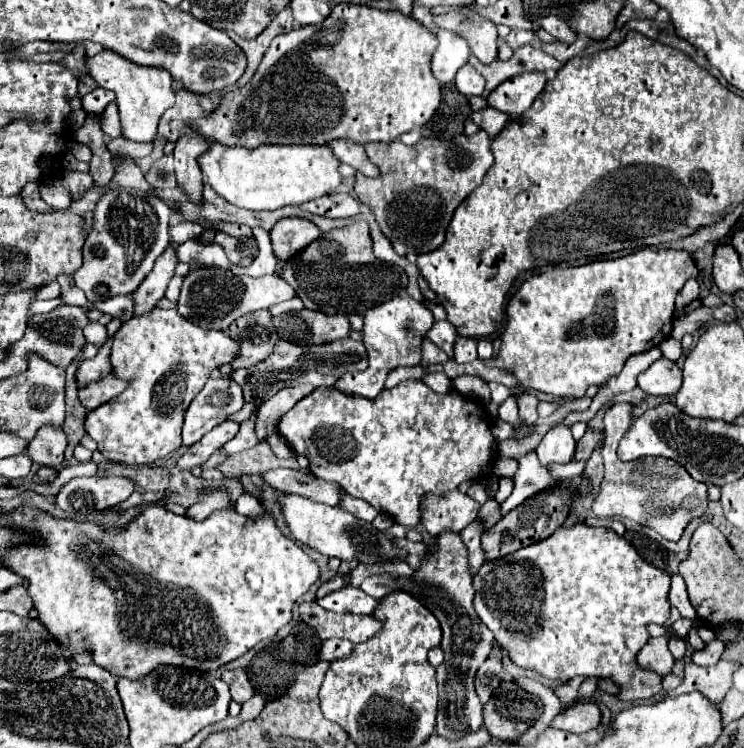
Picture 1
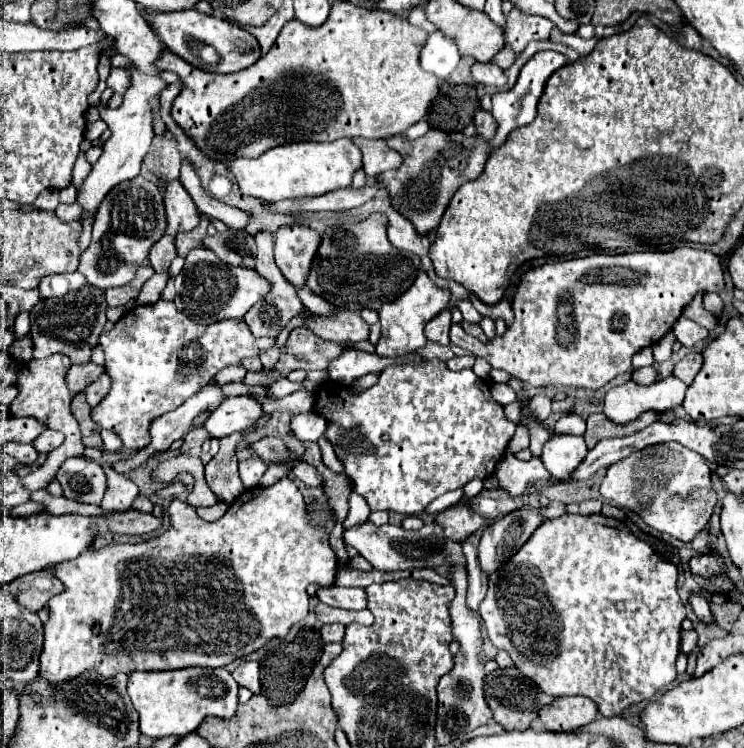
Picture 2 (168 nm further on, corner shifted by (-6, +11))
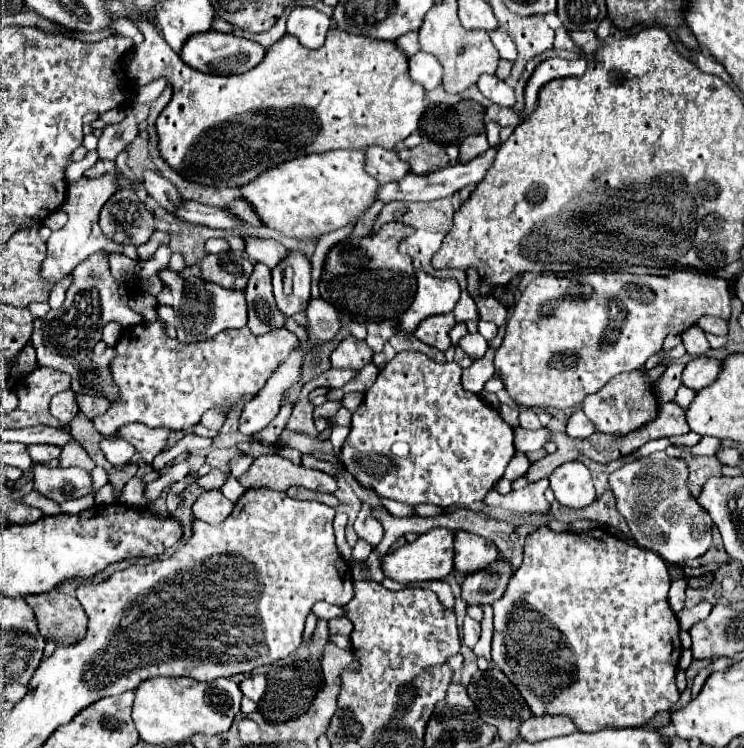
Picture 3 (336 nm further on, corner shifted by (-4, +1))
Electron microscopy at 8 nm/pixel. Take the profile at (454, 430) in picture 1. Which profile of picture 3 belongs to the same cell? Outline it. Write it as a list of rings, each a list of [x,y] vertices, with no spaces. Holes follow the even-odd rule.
[[[399,352],[379,372],[373,386],[365,392],[363,404],[353,414],[351,432],[341,454],[347,472],[379,496],[409,506],[435,504],[441,508],[469,508],[471,504],[481,502],[503,476],[515,454],[513,428],[477,394],[463,390],[461,372],[457,362],[439,364],[421,352]]]

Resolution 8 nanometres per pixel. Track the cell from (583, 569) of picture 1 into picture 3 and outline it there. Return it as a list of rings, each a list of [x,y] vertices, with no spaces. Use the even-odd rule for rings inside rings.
[[[539,526],[535,532],[531,532],[525,538],[525,554],[523,564],[515,572],[513,580],[509,580],[509,586],[495,602],[495,632],[501,636],[493,636],[493,650],[491,658],[493,662],[503,670],[503,674],[517,686],[525,702],[529,704],[533,716],[567,716],[573,720],[577,730],[581,732],[595,732],[603,726],[643,726],[649,718],[653,718],[657,712],[671,710],[679,700],[679,690],[675,686],[675,672],[677,662],[681,654],[681,642],[679,642],[679,622],[669,608],[667,592],[671,586],[671,578],[667,572],[667,564],[651,550],[631,546],[615,536],[611,536],[607,530],[589,530],[589,532],[553,532],[547,526]]]

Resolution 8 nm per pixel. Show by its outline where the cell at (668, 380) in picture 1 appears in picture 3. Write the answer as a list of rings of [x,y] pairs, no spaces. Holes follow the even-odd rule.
[[[709,356],[693,358],[687,362],[687,368],[683,370],[683,384],[695,390],[701,390],[717,380],[721,366],[723,366],[721,360],[715,360]]]

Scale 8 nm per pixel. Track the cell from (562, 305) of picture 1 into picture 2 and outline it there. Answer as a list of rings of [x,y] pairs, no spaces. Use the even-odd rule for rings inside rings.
[[[675,248],[667,252],[627,252],[627,254],[592,254],[577,260],[557,260],[531,268],[523,274],[515,298],[513,312],[515,322],[503,336],[489,340],[487,344],[463,332],[459,324],[451,326],[449,338],[455,346],[485,358],[493,368],[509,372],[531,386],[563,386],[563,388],[601,388],[619,374],[631,368],[631,358],[645,346],[653,346],[665,332],[679,320],[683,308],[695,296],[695,292],[721,292],[723,268],[715,254]]]

